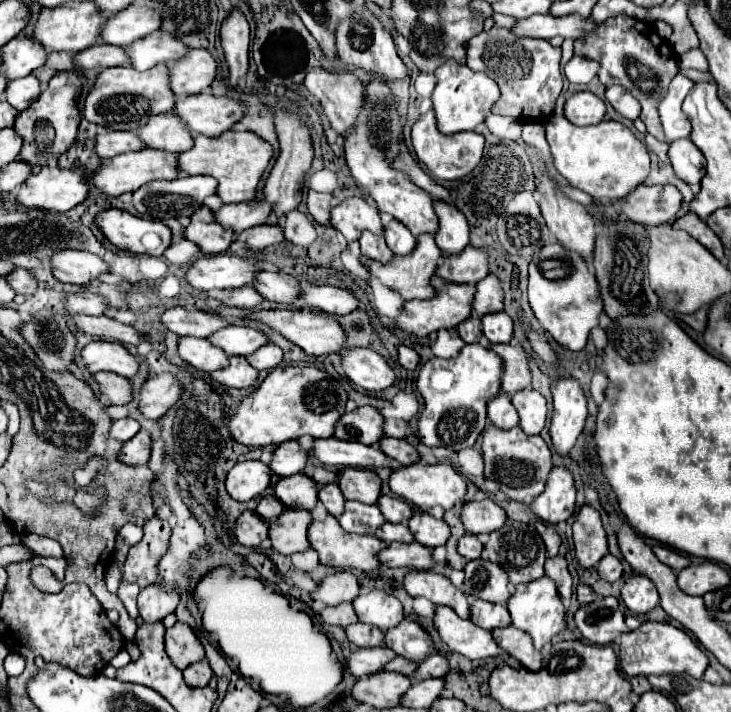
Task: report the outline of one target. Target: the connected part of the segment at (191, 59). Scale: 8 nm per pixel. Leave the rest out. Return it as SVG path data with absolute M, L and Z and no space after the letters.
M190 50L186 58L170 66L170 82L176 96L200 94L216 78L216 60L208 50Z

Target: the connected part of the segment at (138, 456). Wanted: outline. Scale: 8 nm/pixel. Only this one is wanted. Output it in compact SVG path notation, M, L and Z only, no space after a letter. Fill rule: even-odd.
M140 430L132 440L128 440L120 452L120 460L124 464L148 464L152 452L152 438L148 430Z

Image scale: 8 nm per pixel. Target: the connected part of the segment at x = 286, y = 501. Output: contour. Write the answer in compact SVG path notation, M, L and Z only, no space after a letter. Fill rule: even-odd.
M306 474L280 478L280 482L276 484L276 496L288 508L312 510L318 502L316 482L312 478L308 478Z

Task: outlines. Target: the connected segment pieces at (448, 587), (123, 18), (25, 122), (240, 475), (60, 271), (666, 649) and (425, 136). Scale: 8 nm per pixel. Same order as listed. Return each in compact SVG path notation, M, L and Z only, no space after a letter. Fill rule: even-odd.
M412 570L408 572L404 586L410 596L422 596L438 606L450 606L460 618L470 618L470 604L466 594L442 574L436 574L432 570Z
M132 4L126 10L118 12L116 16L108 18L102 34L102 42L128 46L138 38L144 38L156 32L162 26L162 16L148 6Z
M62 70L50 80L48 88L40 94L40 98L34 100L28 110L18 114L14 130L24 140L24 146L20 150L20 160L30 162L34 168L40 168L40 166L46 166L48 156L60 158L74 144L78 124L80 124L78 100L84 84L86 84L86 78L80 70Z
M260 460L238 462L226 478L226 488L234 500L246 502L260 496L270 486L272 470Z
M60 250L58 254L52 256L52 272L60 282L70 282L70 284L80 284L80 286L88 286L94 280L98 280L100 274L108 272L108 264L92 254L92 252L84 252L84 250Z
M644 622L640 628L622 634L620 642L620 666L622 672L632 676L650 676L650 674L690 674L702 678L708 668L708 656L702 648L680 628L674 628L668 622Z
M428 110L422 114L416 124L412 126L412 144L416 150L416 156L424 166L440 180L458 180L466 174L470 174L482 160L484 150L484 136L478 132L456 132L456 134L442 134L436 128L434 110Z

